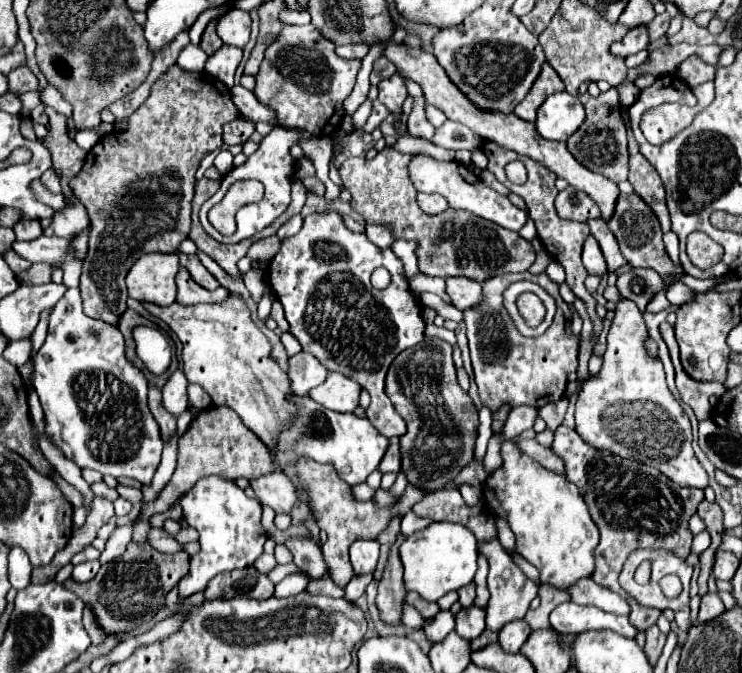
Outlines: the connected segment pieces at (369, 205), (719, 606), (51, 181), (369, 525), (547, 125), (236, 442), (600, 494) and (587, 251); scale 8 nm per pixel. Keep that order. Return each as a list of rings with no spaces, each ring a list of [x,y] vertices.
[[[383,148],[373,160],[347,158],[343,162],[343,166],[339,168],[339,174],[343,178],[343,186],[353,196],[353,200],[351,200],[353,210],[363,214],[367,218],[367,222],[389,224],[395,232],[395,238],[415,240],[417,242],[417,256],[419,256],[419,270],[423,274],[441,276],[441,278],[467,276],[471,280],[483,282],[483,280],[487,280],[487,276],[515,272],[513,270],[513,232],[505,230],[489,220],[483,220],[471,212],[459,212],[453,208],[449,208],[447,212],[443,212],[439,216],[427,216],[425,212],[421,212],[421,208],[417,206],[417,200],[415,200],[415,186],[411,184],[409,170],[407,170],[409,162],[411,162],[411,154],[401,154],[393,148]]]
[[[713,575],[709,576],[708,588],[708,593],[701,598],[701,606],[699,606],[699,622],[713,620],[715,616],[723,614],[723,610],[725,610],[721,598],[717,596],[718,588],[716,585],[716,579]]]
[[[47,170],[43,176],[41,176],[41,182],[45,184],[45,188],[53,194],[61,194],[61,184],[59,184],[59,176],[55,174],[55,170]]]
[[[301,456],[295,464],[283,466],[283,472],[291,478],[291,482],[297,488],[307,492],[307,496],[309,496],[307,506],[311,508],[311,514],[313,514],[317,526],[327,532],[327,542],[321,546],[325,562],[331,568],[333,582],[339,584],[341,588],[345,588],[347,582],[353,578],[353,568],[351,568],[351,562],[349,562],[349,546],[353,544],[353,540],[355,538],[377,538],[389,526],[391,518],[405,516],[411,510],[411,506],[427,494],[423,488],[407,484],[405,494],[395,504],[379,508],[375,504],[375,500],[367,500],[367,502],[357,500],[351,492],[351,486],[347,486],[337,476],[335,468],[331,468],[329,464],[319,464],[311,458],[307,458],[307,456]]]
[[[569,92],[549,96],[537,112],[537,130],[545,140],[567,140],[585,120],[581,100]]]
[[[201,410],[191,420],[189,430],[179,438],[179,458],[177,458],[177,468],[173,472],[173,478],[159,494],[159,500],[143,506],[143,512],[141,512],[143,518],[139,524],[135,524],[133,540],[145,542],[147,532],[151,530],[149,516],[157,512],[167,512],[179,500],[181,494],[185,494],[195,486],[199,478],[219,474],[231,480],[237,480],[239,476],[251,480],[255,476],[263,476],[269,472],[273,472],[273,460],[267,446],[263,446],[263,442],[239,420],[239,416],[235,416],[235,412],[203,412]]]
[[[559,426],[555,430],[555,440],[551,446],[559,456],[563,456],[565,460],[565,474],[567,480],[571,480],[585,496],[589,512],[593,516],[593,522],[597,524],[599,532],[601,532],[601,542],[595,550],[595,564],[597,570],[593,574],[593,580],[601,586],[607,586],[609,590],[617,592],[623,598],[629,598],[627,592],[623,592],[623,588],[619,586],[617,578],[621,574],[623,562],[627,560],[627,556],[635,550],[635,548],[665,548],[671,552],[677,552],[679,556],[687,558],[691,554],[691,540],[693,534],[689,530],[689,518],[697,512],[699,502],[703,500],[703,494],[699,488],[683,488],[677,486],[673,480],[669,480],[667,476],[663,476],[657,468],[647,466],[643,462],[637,460],[627,460],[627,458],[619,458],[607,450],[597,450],[593,446],[589,446],[587,442],[583,442],[579,438],[579,434],[567,426]]]
[[[589,236],[585,240],[585,246],[583,246],[583,264],[587,268],[589,274],[593,276],[603,276],[607,274],[607,262],[603,258],[603,252],[597,244],[597,240],[593,236]]]

